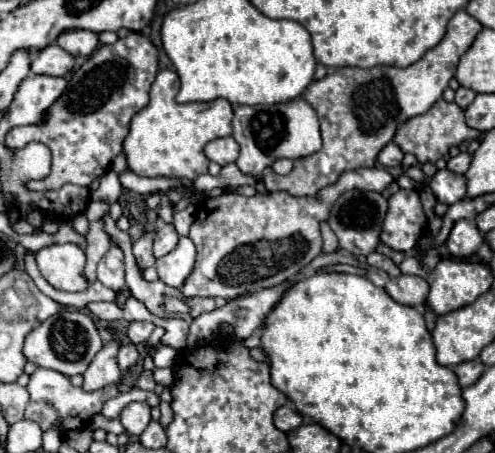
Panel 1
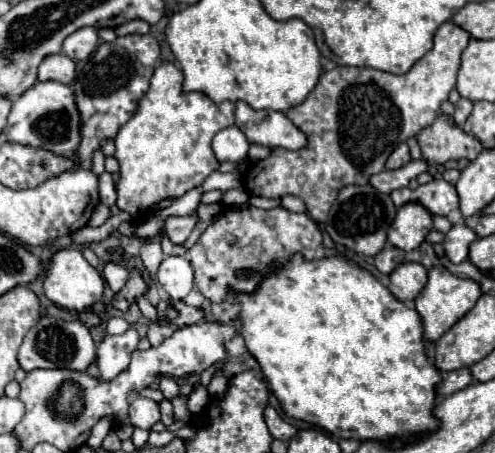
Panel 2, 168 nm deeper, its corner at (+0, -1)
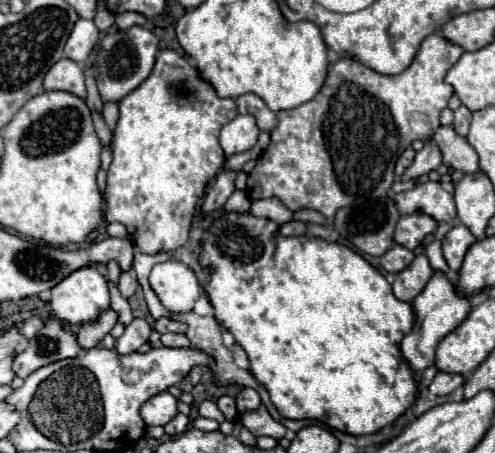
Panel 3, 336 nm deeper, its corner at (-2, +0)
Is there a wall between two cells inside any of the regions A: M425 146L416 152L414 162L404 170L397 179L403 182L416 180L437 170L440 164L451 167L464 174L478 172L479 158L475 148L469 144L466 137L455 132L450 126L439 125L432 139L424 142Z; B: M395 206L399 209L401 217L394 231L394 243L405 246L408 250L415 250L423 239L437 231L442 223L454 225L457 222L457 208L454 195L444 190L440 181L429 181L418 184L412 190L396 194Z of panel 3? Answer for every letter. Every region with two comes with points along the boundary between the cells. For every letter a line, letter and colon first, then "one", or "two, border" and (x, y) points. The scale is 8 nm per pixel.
A: two, border (432, 139), (441, 154), (442, 162)
B: two, border (402, 215), (414, 211), (422, 211), (438, 224)

